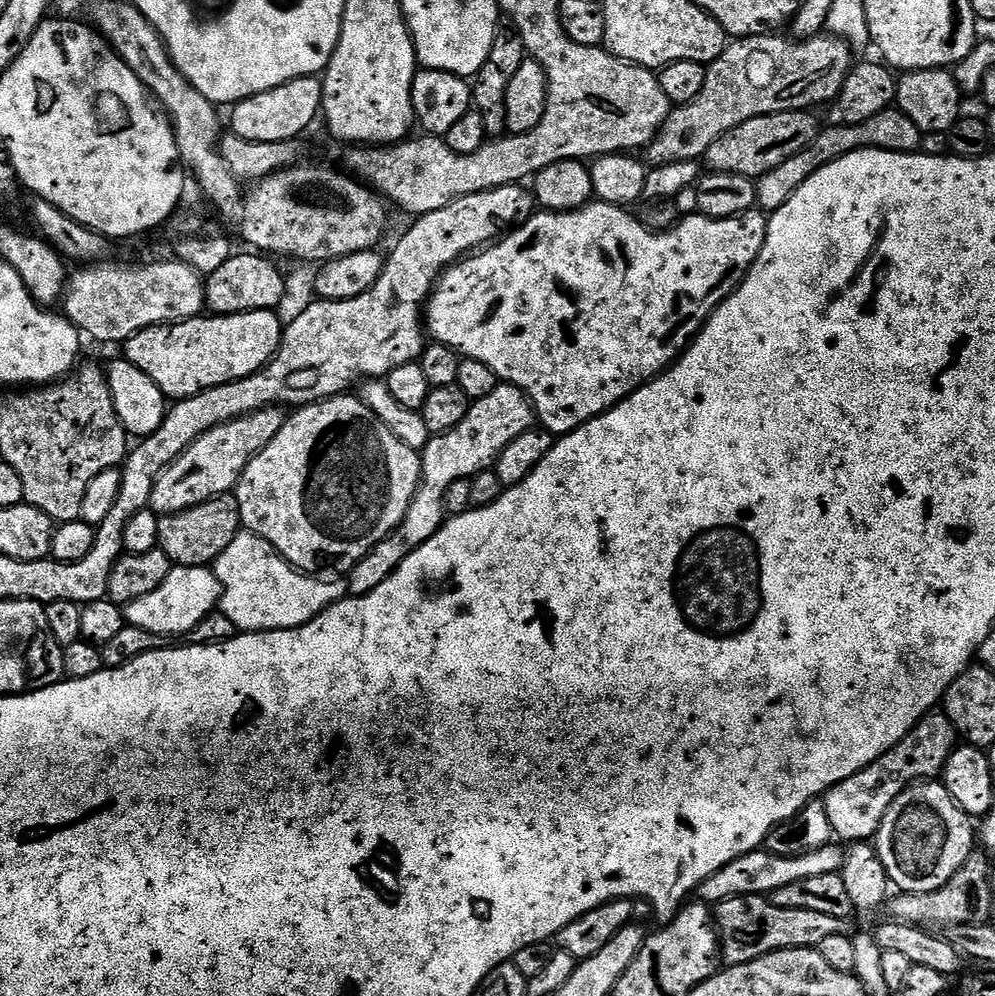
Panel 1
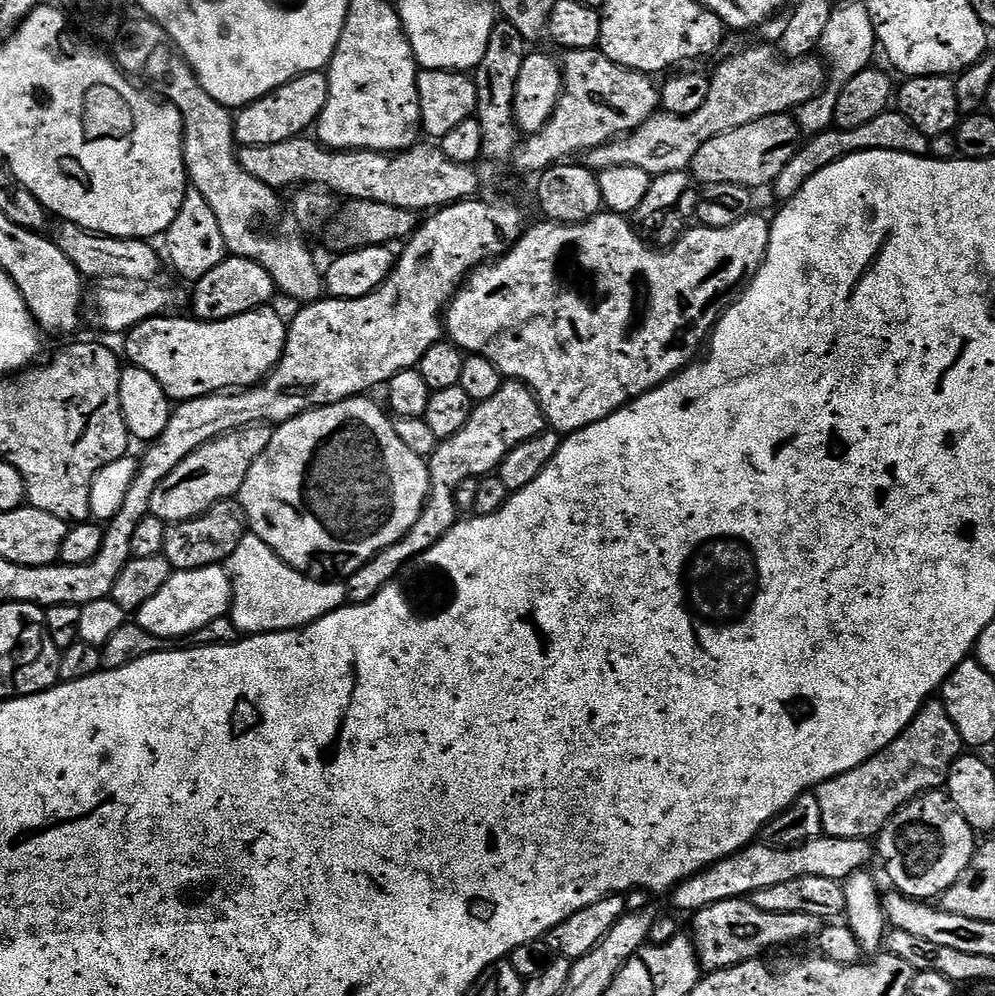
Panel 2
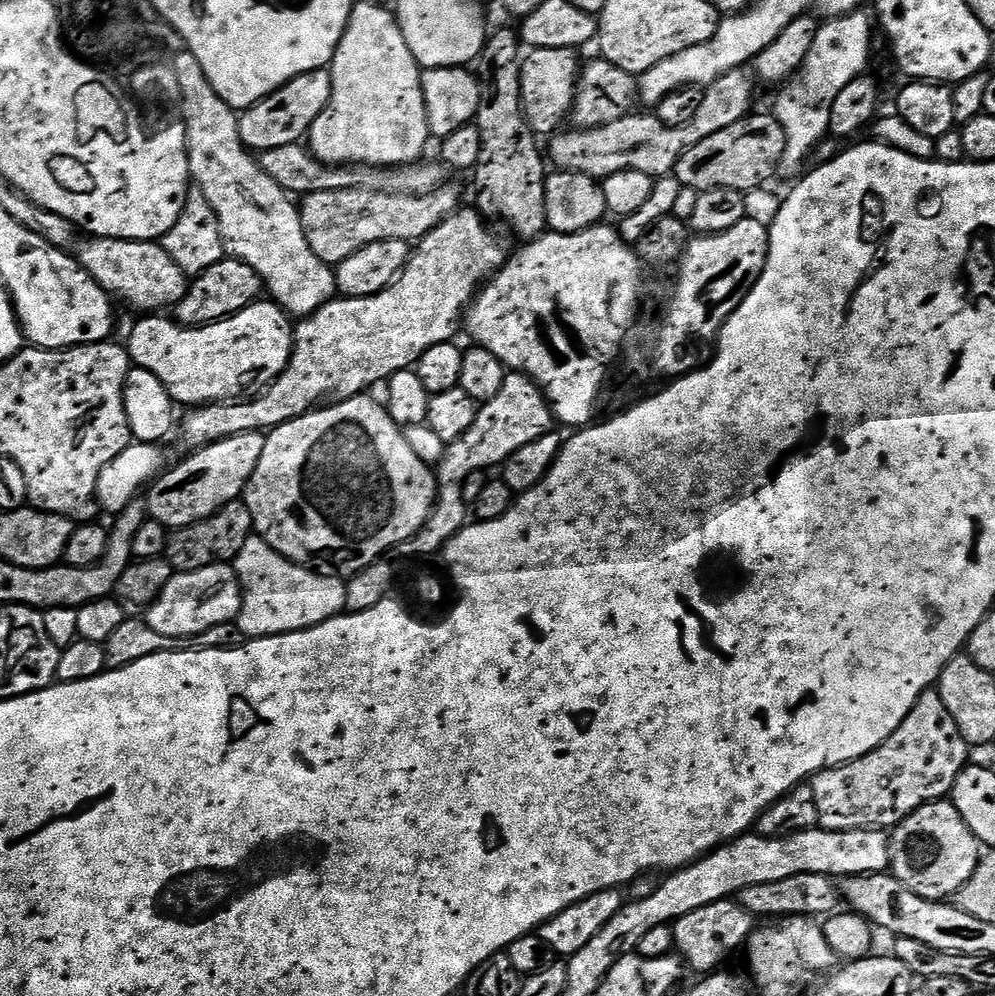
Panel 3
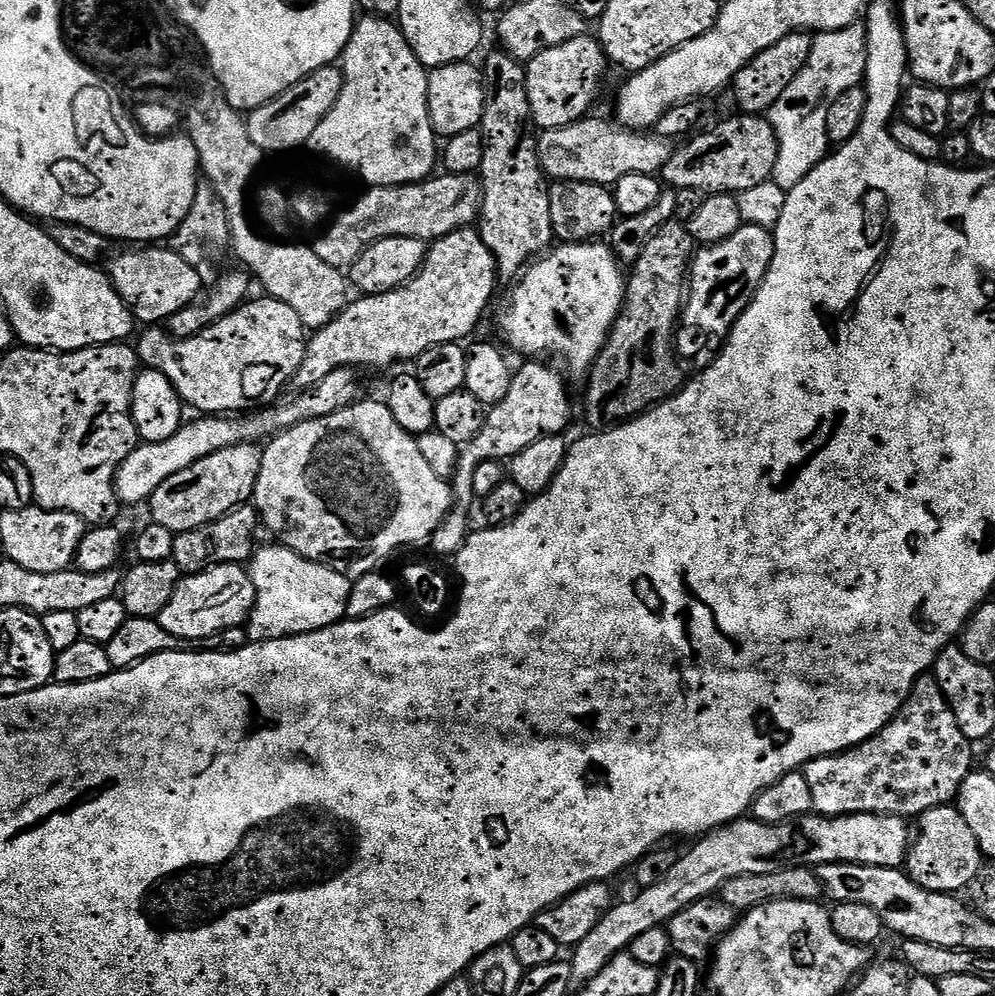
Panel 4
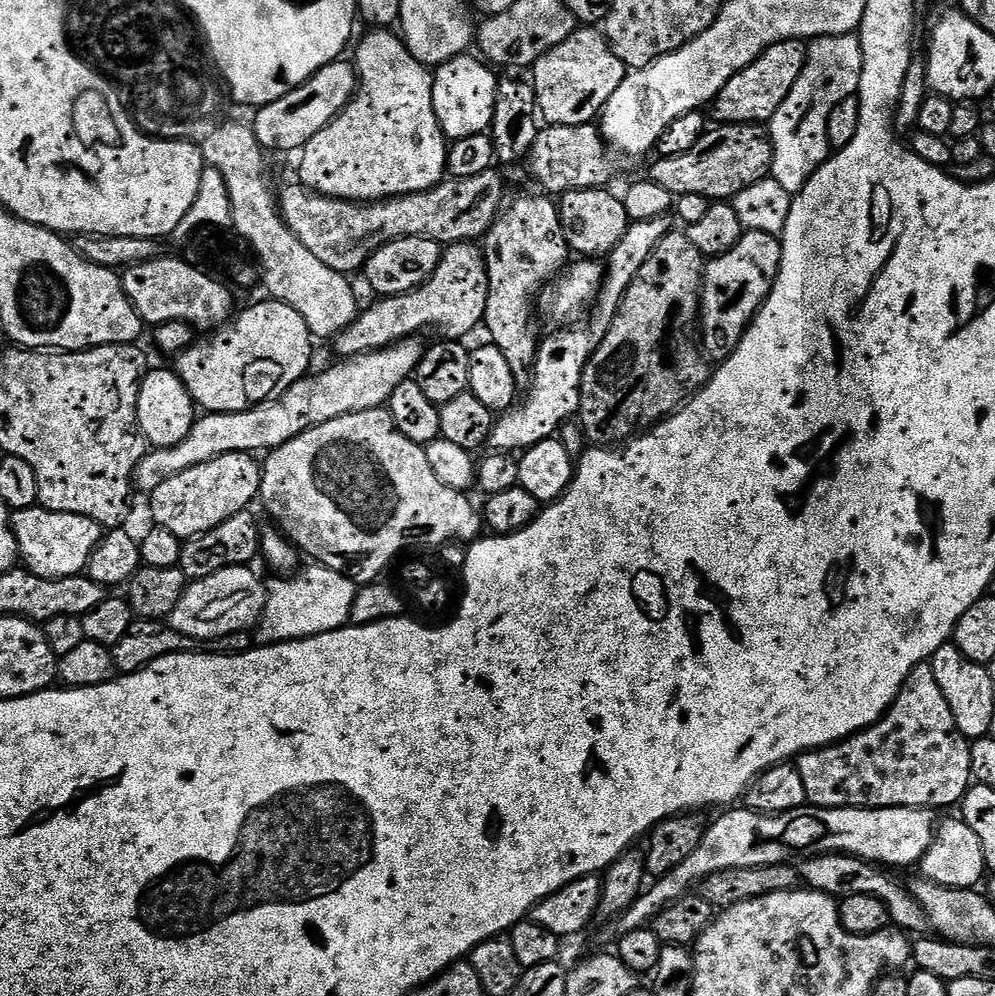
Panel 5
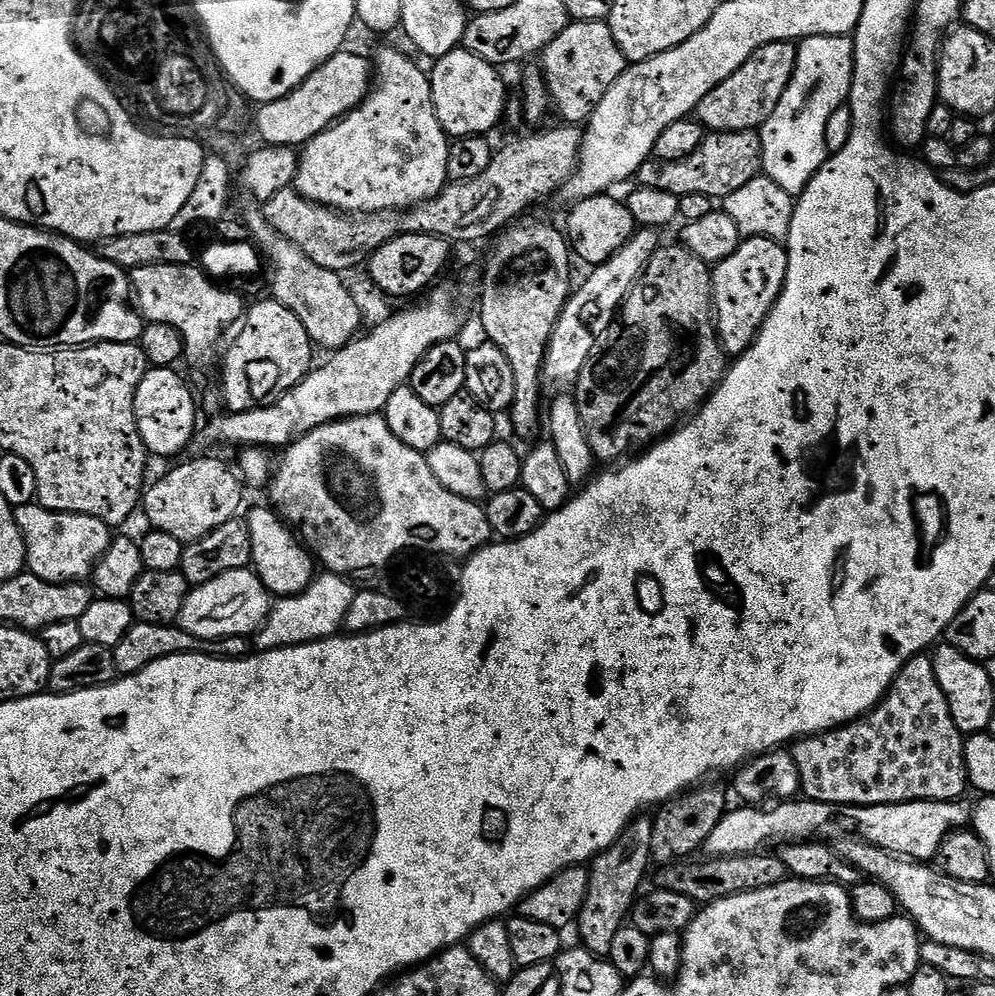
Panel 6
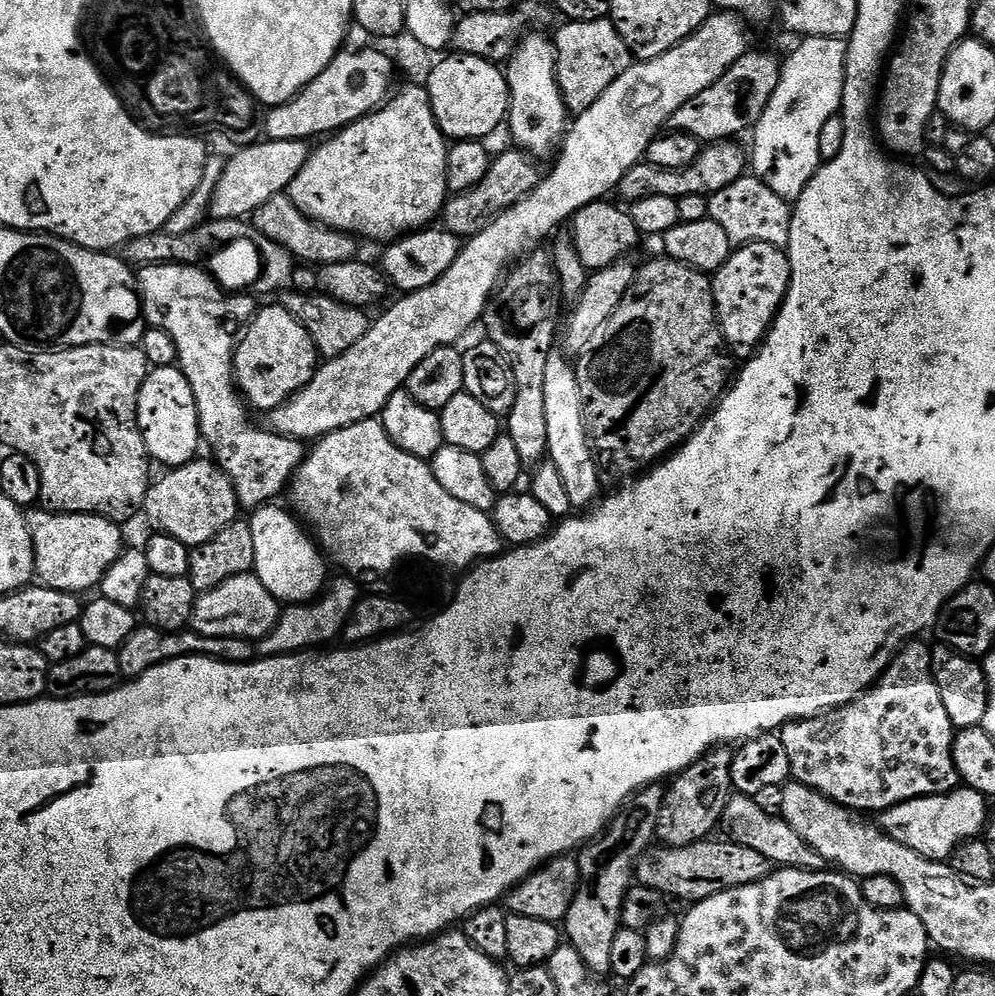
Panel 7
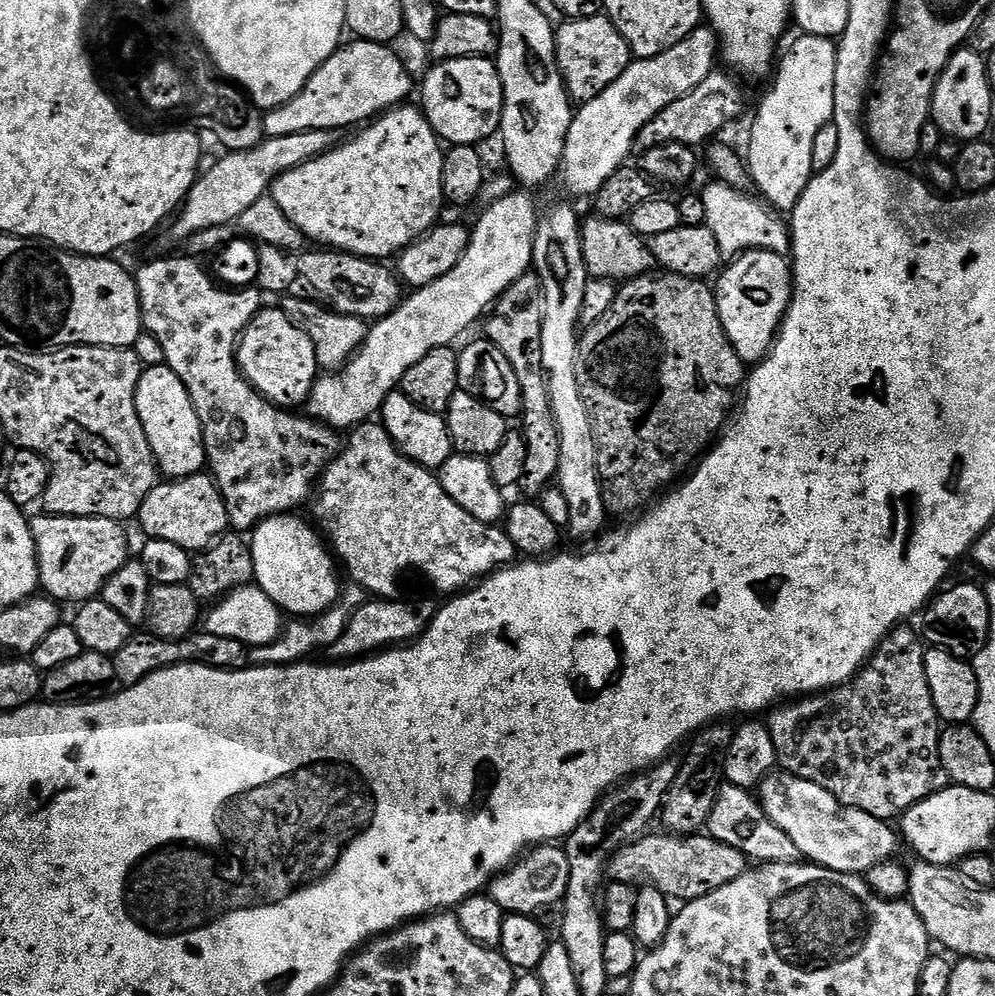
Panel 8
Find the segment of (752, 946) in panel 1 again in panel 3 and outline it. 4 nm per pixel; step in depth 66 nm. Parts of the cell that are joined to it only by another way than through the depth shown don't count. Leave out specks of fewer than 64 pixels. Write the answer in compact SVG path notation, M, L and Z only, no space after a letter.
M735 899L710 902L710 906L698 906L690 914L682 914L671 925L675 951L689 969L699 974L711 974L724 964L736 951L747 945L748 939L758 927L757 917L749 914Z

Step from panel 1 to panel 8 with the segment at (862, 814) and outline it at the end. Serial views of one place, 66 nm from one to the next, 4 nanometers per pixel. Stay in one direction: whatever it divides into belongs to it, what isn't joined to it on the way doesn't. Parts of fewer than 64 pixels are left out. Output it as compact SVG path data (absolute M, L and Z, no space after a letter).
M897 626L892 629L891 634L876 649L872 659L857 672L856 678L851 681L850 686L841 686L827 692L781 703L779 706L773 707L766 716L770 738L774 738L776 758L779 767L783 771L789 772L789 774L798 778L806 778L806 782L814 782L818 786L822 786L822 790L830 790L830 794L834 794L834 798L846 806L857 808L858 810L866 810L866 814L874 814L874 818L889 822L903 816L905 810L910 806L922 802L930 794L941 792L943 788L949 787L950 784L946 770L942 766L942 758L940 757L942 721L938 710L934 706L934 698L930 696L930 686L926 682L926 666L924 665L926 644L922 639L921 633L919 636L914 629L908 627L912 626Z

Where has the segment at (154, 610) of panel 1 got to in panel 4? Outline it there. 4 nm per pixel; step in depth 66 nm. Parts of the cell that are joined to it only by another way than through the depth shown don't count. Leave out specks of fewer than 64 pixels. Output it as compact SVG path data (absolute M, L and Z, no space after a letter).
M219 564L193 576L185 575L158 619L162 630L170 630L180 640L201 640L241 627L255 601L254 582L247 571L239 564Z

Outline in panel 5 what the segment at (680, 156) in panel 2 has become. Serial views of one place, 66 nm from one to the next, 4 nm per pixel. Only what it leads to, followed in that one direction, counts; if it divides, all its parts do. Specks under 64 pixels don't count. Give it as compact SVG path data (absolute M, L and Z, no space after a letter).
M595 123L582 126L544 126L537 131L536 141L532 143L526 157L526 165L532 171L532 176L541 184L543 191L548 194L563 194L573 192L579 188L603 188L611 185L612 180L612 156L599 127Z

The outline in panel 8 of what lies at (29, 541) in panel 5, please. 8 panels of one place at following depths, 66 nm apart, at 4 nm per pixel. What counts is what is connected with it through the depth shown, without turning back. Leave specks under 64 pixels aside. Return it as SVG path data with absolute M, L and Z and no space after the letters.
M32 516L32 537L40 563L40 588L57 602L83 602L99 597L106 582L128 563L125 525L101 516Z

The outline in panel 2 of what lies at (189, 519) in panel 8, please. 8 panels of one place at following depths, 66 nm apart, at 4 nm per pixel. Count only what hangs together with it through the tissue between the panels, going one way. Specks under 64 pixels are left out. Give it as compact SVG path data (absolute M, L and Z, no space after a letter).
M251 424L248 428L240 428L236 432L228 432L219 436L209 444L203 444L190 458L186 458L162 482L154 494L150 494L148 511L157 516L163 524L186 522L206 514L218 502L239 497L242 482L246 482L246 474L250 474L250 466L270 446L273 429L267 424Z

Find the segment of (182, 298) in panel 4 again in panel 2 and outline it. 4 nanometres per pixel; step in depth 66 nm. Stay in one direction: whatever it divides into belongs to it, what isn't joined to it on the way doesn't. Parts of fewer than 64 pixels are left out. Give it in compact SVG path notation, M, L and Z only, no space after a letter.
M65 220L63 222L57 223L56 232L52 234L52 239L55 241L56 245L62 250L62 254L66 254L66 258L70 258L70 262L74 262L74 266L79 270L81 277L89 278L88 276L112 276L108 277L111 278L113 281L116 282L152 282L157 279L156 276L160 272L160 258L162 262L162 256L159 252L156 253L154 249L151 247L153 246L147 240L123 240L122 238L118 238L117 236L98 236L95 232L88 232L85 228L80 228L74 222L70 222L69 220Z

